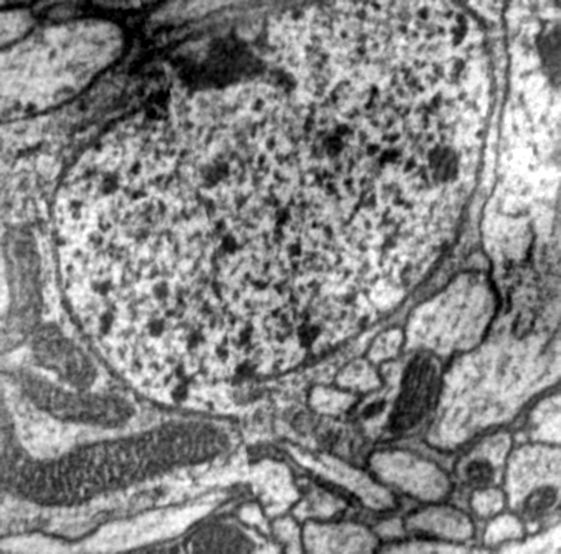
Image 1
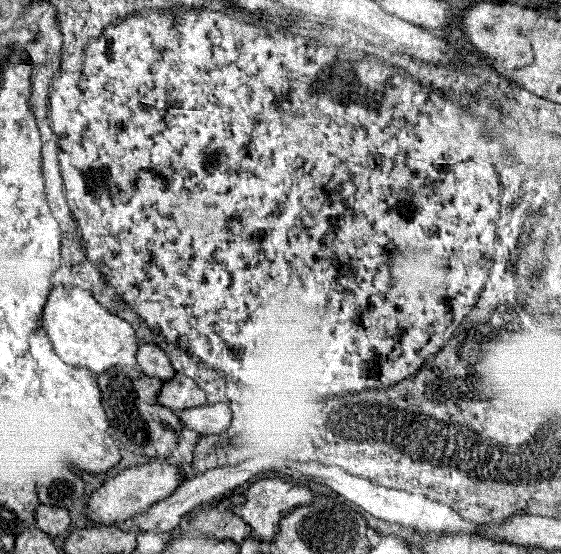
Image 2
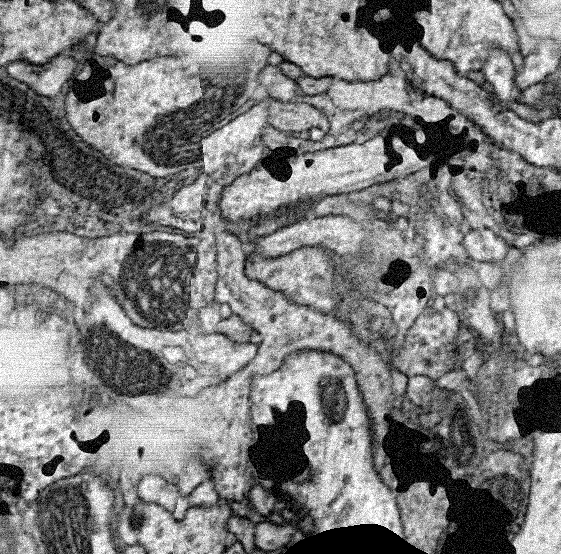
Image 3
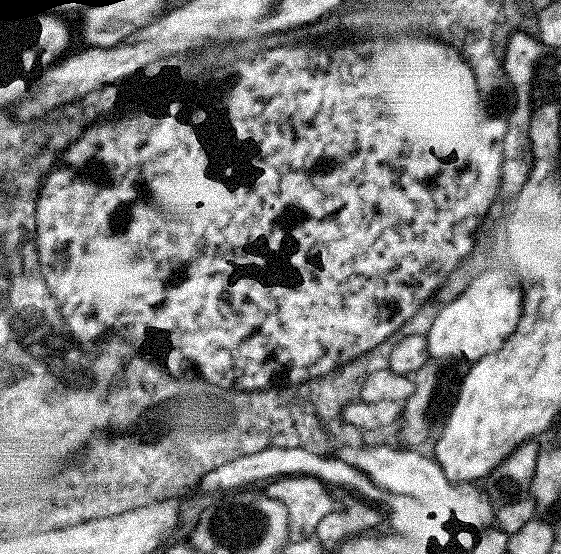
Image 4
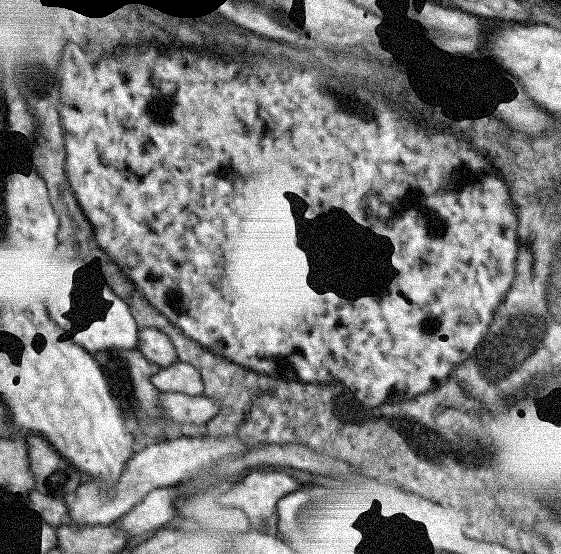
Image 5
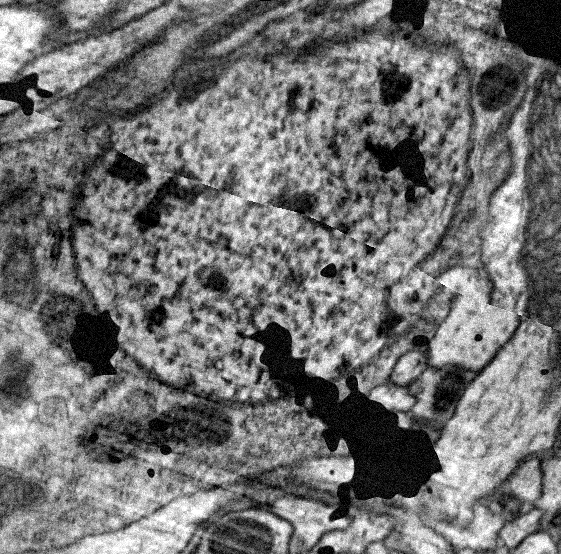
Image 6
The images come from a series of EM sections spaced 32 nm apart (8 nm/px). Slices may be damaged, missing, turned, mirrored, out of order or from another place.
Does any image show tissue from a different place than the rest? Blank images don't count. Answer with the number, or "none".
3

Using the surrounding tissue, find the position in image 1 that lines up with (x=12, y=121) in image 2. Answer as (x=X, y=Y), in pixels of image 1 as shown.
(x=530, y=104)

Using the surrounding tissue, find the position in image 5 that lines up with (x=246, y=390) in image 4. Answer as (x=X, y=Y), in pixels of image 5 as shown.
(x=319, y=383)

